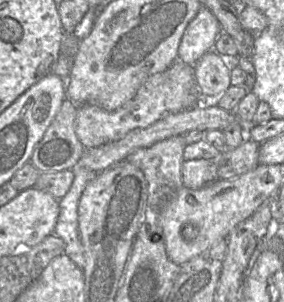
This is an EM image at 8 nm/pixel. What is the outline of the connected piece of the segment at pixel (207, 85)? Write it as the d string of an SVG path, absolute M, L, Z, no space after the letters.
M214 49L195 63L195 79L203 98L220 97L231 86L232 63L233 60L222 57Z

